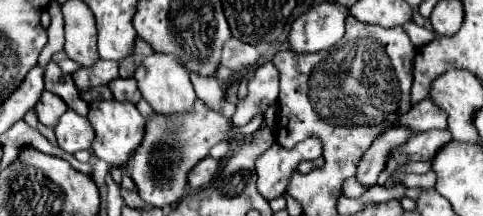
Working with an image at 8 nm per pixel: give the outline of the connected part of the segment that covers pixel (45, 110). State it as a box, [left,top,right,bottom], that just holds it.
[35,90,67,128]

